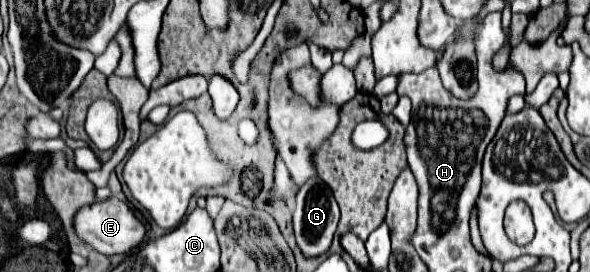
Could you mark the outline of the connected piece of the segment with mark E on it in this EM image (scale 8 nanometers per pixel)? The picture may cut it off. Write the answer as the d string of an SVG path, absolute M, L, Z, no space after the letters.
M109 197L105 201L95 201L91 205L81 207L81 211L77 211L73 219L73 227L75 227L75 235L83 243L87 243L89 247L93 247L103 255L117 255L117 253L125 255L131 249L135 249L145 237L143 223L133 215L129 205L119 201L117 197Z

